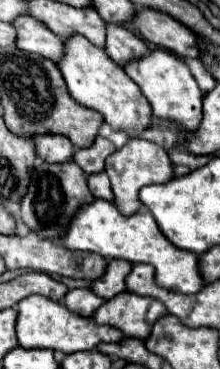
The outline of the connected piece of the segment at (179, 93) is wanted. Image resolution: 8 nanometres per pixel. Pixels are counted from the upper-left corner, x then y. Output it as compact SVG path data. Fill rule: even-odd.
M155 49L147 53L143 59L127 63L123 69L139 85L141 93L151 103L155 117L173 121L181 131L197 131L203 117L203 91L199 89L183 59L169 51Z

